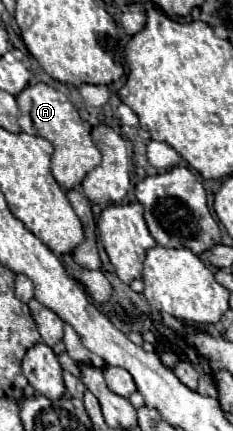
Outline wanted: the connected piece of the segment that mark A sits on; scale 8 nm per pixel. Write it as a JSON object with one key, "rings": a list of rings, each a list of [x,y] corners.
{"rings":[[[36,83],[36,85],[26,87],[20,95],[16,95],[16,101],[20,107],[22,131],[40,135],[54,145],[52,175],[58,181],[58,185],[64,191],[76,189],[84,181],[88,171],[92,171],[100,163],[100,151],[92,143],[88,123],[80,119],[78,111],[74,109],[74,105],[68,101],[68,97],[64,93],[56,91],[54,87],[50,87],[46,83]]]}

